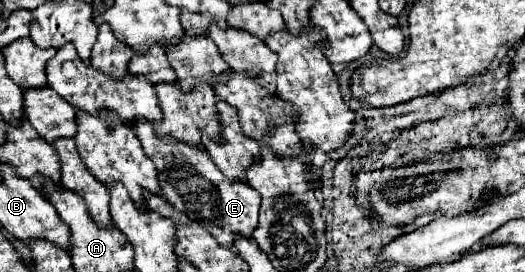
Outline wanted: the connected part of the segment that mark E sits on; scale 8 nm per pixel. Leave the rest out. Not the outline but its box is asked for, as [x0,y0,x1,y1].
[133,119,261,247]

